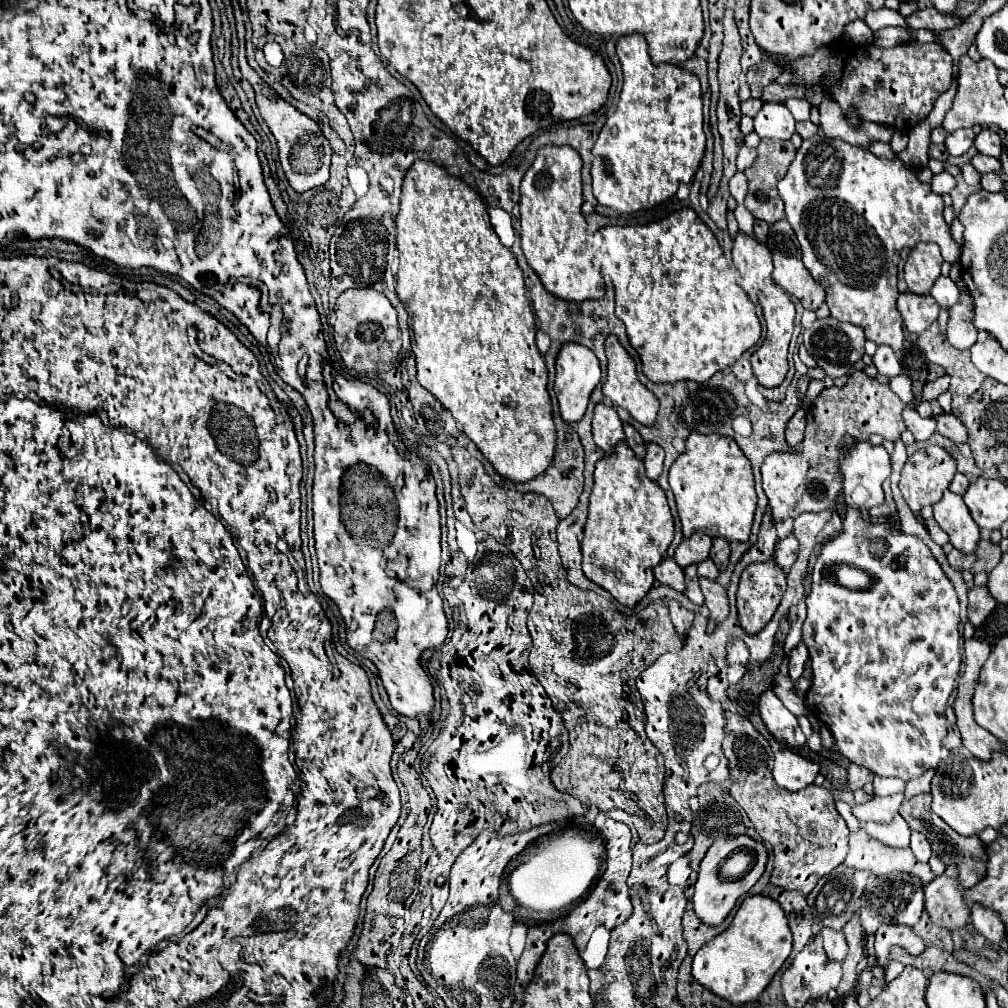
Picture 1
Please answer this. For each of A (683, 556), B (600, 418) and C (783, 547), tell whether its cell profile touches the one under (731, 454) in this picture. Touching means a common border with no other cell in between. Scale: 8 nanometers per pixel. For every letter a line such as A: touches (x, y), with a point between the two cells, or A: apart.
A: touches (699, 532)
B: apart
C: apart

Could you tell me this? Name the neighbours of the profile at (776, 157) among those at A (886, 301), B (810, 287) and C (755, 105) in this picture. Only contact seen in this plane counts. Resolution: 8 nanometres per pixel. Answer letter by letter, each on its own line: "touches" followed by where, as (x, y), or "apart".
A: touches (780, 180)
B: touches (777, 221)
C: apart

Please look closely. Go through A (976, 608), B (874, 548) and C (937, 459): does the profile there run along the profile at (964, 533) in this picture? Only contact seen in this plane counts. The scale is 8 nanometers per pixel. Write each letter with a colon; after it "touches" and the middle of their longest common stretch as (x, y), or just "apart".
A: apart
B: apart
C: touches (940, 498)

